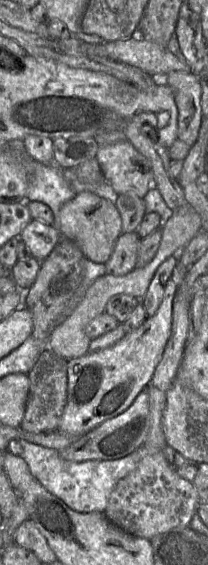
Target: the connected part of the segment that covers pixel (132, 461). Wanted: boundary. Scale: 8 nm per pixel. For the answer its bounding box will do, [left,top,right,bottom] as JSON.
[18,440,142,513]

